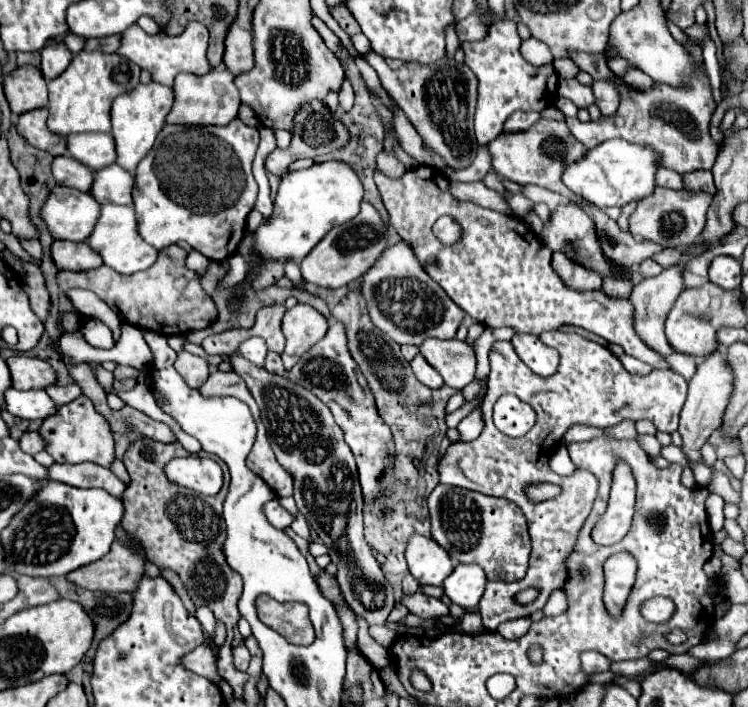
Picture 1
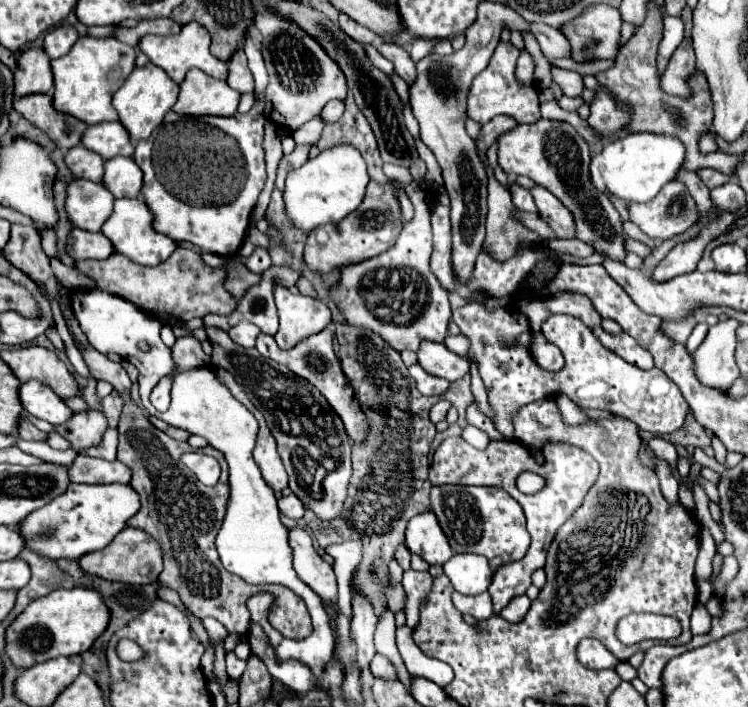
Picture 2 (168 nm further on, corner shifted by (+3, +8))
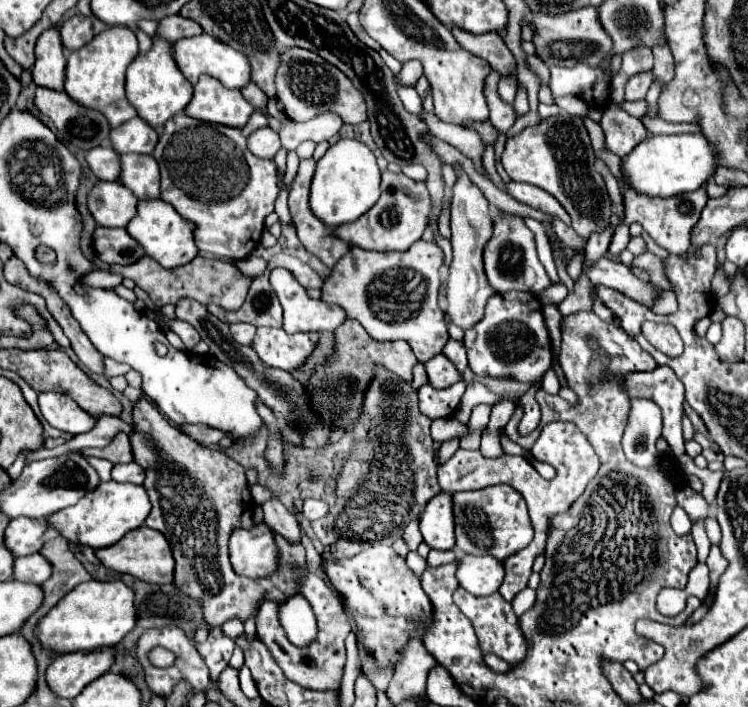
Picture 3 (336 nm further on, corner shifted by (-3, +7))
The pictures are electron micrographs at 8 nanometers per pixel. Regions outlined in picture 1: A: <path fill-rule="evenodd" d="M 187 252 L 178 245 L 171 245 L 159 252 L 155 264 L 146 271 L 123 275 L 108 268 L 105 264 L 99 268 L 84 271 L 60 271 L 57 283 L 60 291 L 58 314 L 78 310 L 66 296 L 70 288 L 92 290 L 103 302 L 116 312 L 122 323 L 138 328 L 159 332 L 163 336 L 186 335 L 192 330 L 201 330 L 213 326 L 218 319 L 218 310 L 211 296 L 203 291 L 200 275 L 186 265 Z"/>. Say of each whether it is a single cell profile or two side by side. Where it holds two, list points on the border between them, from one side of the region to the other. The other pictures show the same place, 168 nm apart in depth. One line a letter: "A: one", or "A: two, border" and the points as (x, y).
A: one

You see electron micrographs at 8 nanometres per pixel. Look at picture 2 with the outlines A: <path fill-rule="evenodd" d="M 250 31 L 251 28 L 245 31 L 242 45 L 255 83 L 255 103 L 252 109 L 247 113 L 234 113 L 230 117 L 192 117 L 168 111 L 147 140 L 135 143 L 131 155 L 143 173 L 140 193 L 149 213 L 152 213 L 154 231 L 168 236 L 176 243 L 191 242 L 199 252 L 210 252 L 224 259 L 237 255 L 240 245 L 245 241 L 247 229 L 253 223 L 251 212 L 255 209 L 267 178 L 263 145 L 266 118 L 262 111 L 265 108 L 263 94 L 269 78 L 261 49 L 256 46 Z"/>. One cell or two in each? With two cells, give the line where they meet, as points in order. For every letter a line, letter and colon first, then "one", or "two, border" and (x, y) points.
A: one

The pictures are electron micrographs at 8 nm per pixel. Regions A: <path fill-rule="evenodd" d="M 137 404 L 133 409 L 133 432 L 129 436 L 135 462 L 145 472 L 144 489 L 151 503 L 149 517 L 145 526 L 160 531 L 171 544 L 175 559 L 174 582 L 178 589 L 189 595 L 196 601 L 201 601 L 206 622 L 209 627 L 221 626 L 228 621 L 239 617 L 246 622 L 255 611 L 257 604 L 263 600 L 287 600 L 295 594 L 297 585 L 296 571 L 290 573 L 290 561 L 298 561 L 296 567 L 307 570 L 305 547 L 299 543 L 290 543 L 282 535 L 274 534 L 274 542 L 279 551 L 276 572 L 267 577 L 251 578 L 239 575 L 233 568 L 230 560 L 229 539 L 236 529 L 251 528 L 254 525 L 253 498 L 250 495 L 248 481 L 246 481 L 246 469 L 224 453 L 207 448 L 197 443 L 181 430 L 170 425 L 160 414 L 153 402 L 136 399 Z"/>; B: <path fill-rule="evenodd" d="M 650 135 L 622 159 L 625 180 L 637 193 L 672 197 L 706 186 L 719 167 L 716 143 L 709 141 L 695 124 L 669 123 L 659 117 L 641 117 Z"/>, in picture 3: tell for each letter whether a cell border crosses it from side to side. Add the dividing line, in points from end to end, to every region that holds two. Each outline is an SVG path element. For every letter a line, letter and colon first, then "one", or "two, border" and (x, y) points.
A: one
B: two, border (699, 131), (674, 133), (650, 134)

